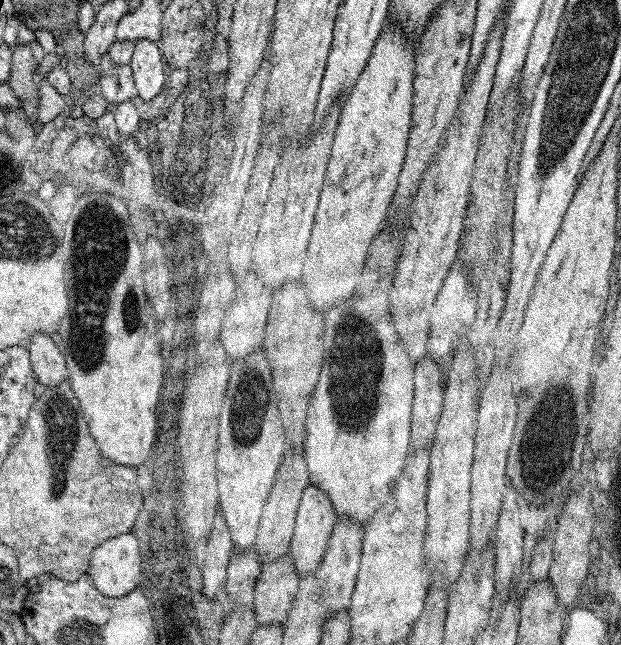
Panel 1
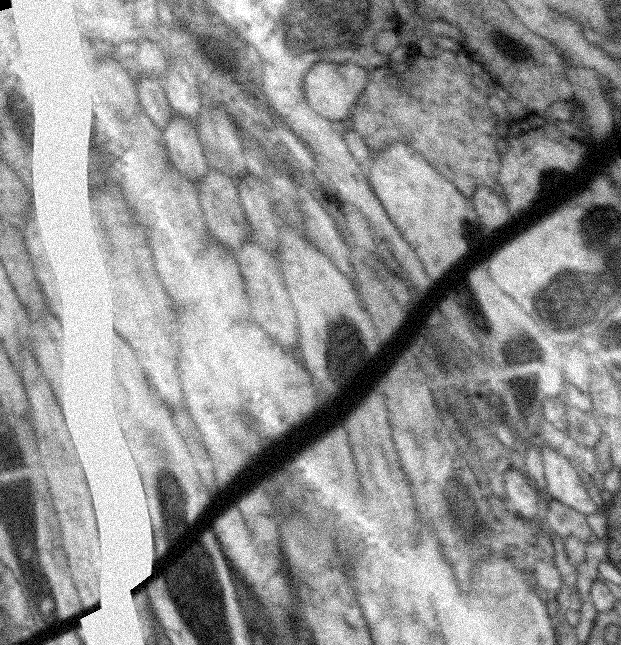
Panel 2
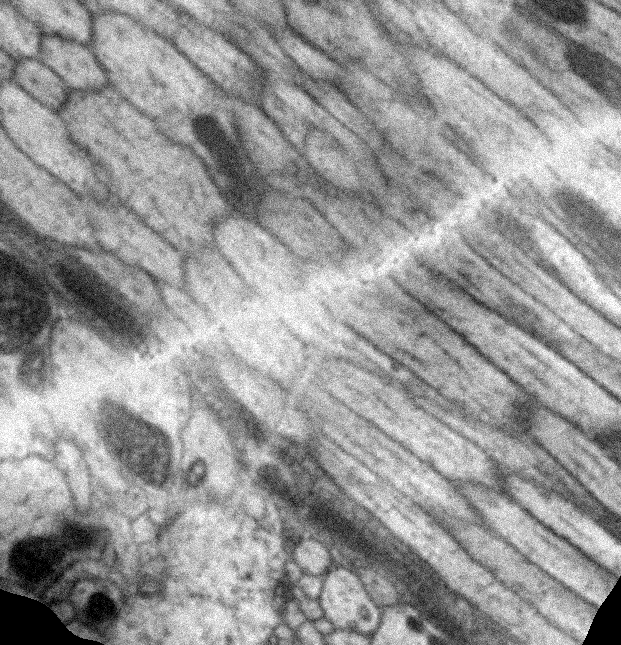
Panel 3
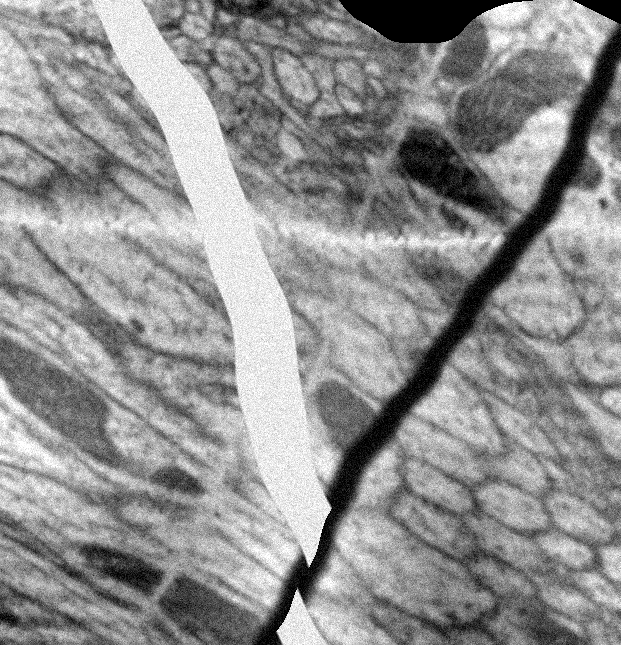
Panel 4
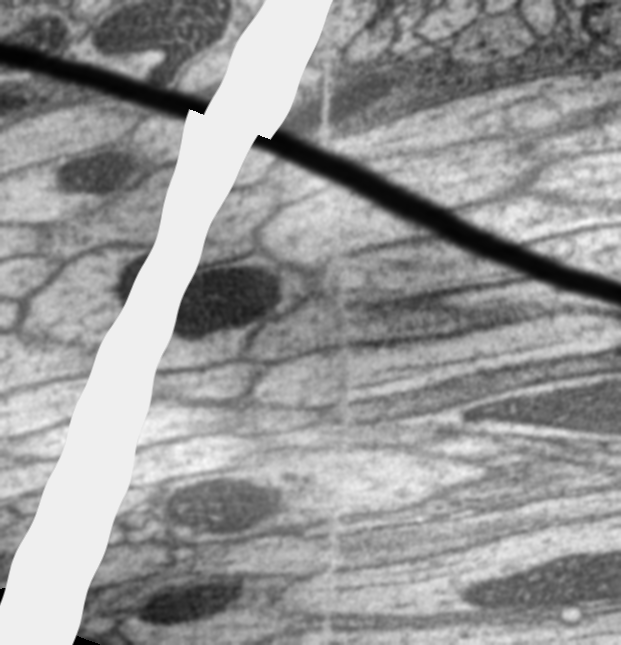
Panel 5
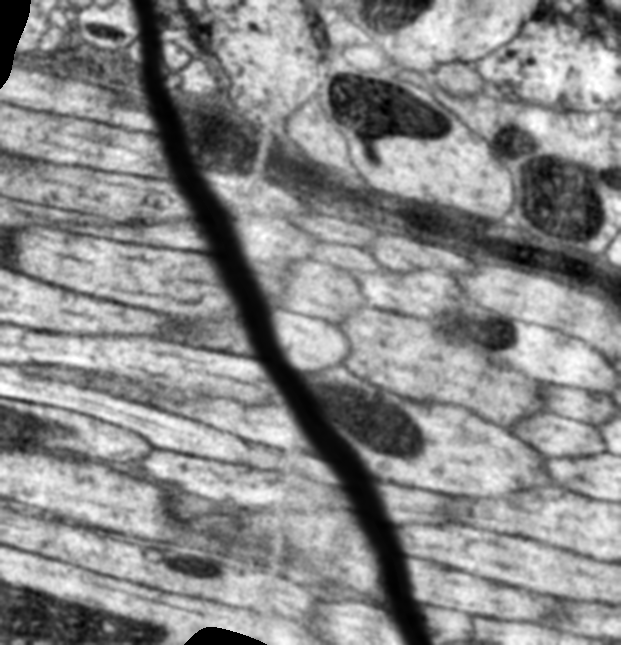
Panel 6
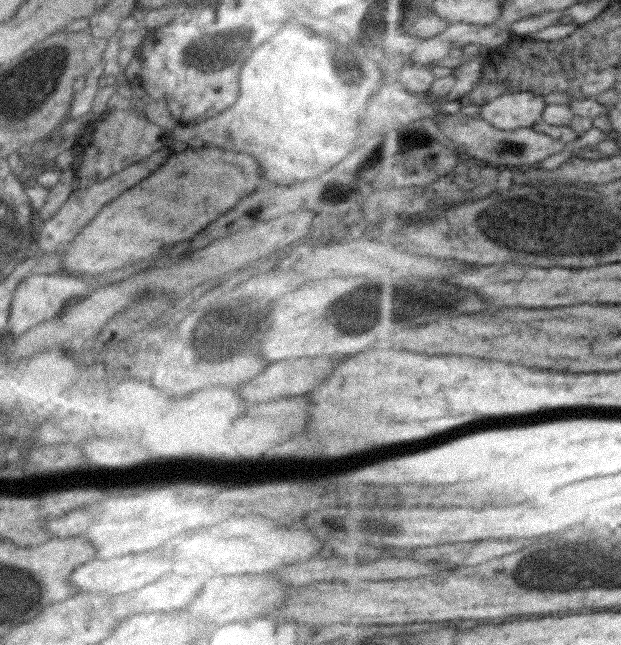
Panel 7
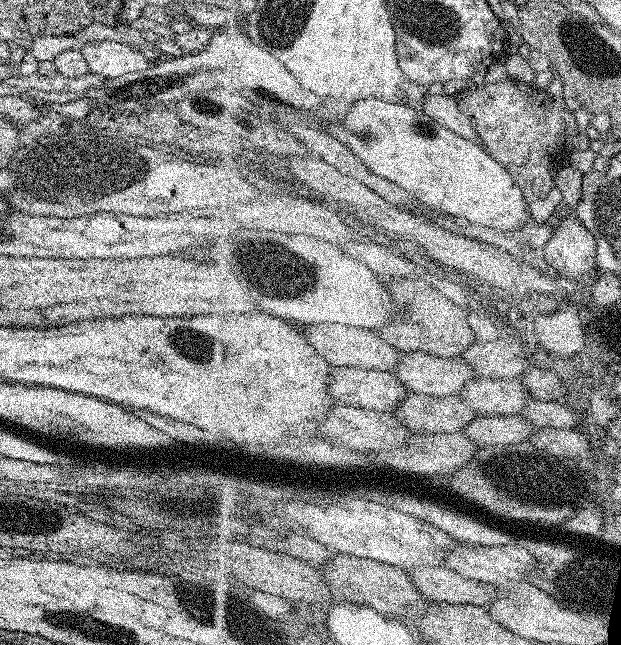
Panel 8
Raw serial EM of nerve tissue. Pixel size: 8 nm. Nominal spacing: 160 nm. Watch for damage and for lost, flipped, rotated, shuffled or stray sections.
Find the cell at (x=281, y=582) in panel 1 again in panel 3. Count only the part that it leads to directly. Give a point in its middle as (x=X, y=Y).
(x=18, y=37)

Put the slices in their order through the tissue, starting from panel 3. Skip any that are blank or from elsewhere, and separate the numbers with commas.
3, 6, 5, 1, 4, 2, 8, 7

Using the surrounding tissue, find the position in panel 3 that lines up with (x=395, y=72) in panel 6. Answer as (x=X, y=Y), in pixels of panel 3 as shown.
(x=117, y=473)

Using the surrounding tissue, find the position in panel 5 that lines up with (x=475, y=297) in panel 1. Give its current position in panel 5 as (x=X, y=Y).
(x=373, y=390)

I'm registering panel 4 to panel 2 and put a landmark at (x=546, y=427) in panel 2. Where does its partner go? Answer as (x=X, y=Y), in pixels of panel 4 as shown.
(x=346, y=110)

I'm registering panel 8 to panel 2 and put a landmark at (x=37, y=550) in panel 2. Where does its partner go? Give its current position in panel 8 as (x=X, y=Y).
(x=155, y=491)

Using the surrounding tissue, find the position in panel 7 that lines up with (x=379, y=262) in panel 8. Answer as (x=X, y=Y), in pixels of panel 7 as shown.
(x=230, y=298)

